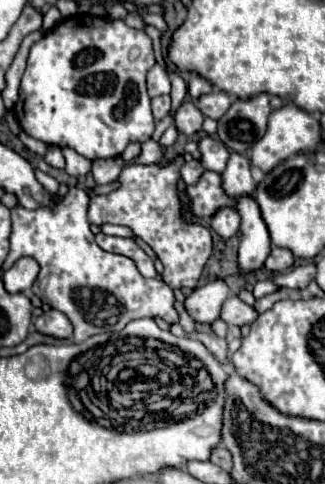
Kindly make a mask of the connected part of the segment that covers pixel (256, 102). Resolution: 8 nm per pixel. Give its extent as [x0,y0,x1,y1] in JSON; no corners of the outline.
[219,93,271,153]

